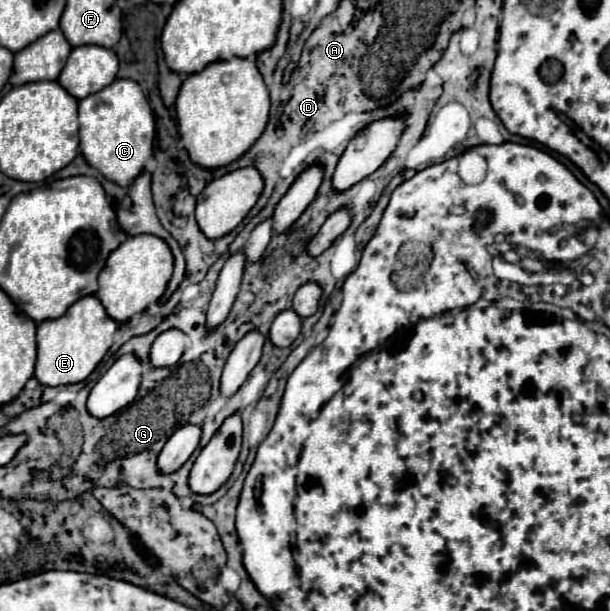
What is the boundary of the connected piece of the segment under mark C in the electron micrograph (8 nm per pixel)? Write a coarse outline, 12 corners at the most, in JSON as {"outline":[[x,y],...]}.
{"outline":[[116,78],[78,104],[82,156],[128,186],[152,156],[154,116]]}

